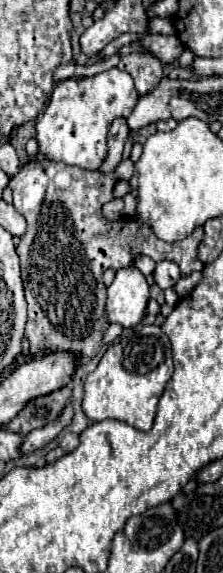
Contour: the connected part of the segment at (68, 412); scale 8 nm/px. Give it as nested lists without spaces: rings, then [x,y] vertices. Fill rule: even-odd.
[[[67,403],[67,407],[61,411],[61,415],[59,415],[55,421],[51,421],[49,425],[45,425],[45,427],[41,427],[41,429],[33,429],[29,435],[23,437],[21,453],[23,453],[23,455],[29,455],[29,453],[33,453],[35,449],[45,447],[49,441],[53,441],[53,439],[59,435],[59,431],[61,431],[63,427],[67,427],[67,425],[71,423],[71,417],[73,417],[73,405]]]

